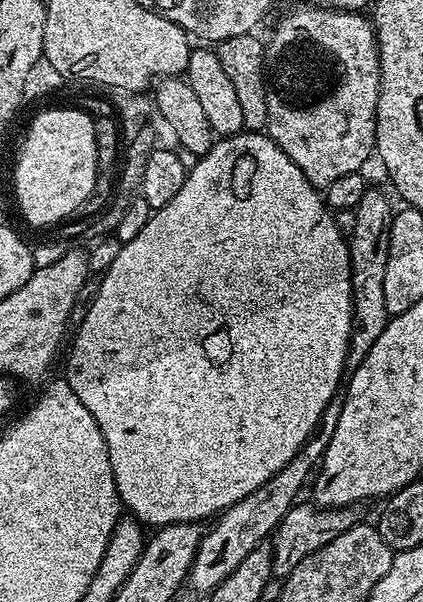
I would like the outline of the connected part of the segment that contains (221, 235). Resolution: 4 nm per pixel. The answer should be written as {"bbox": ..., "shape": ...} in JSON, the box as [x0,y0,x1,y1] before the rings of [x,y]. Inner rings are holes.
{"bbox":[62,130,352,529],"shape":[[[243,130],[239,135],[225,135],[217,138],[209,151],[199,156],[197,164],[188,171],[186,181],[182,181],[182,189],[178,189],[177,195],[148,218],[146,225],[142,225],[142,233],[138,233],[138,237],[134,237],[119,249],[121,251],[113,257],[112,264],[109,265],[108,272],[105,273],[104,280],[101,281],[100,288],[97,289],[96,296],[93,297],[92,304],[89,305],[88,312],[85,313],[84,320],[76,331],[76,340],[68,351],[68,364],[62,371],[63,378],[67,379],[70,389],[74,389],[78,401],[86,405],[90,417],[98,421],[98,429],[102,429],[110,469],[114,473],[116,492],[120,494],[121,504],[126,508],[129,516],[152,529],[175,523],[200,523],[208,518],[211,520],[213,517],[219,517],[222,512],[233,507],[238,501],[242,501],[242,497],[250,497],[250,493],[254,493],[258,485],[264,485],[270,477],[274,477],[274,473],[278,473],[278,469],[282,469],[282,465],[286,465],[286,461],[290,461],[290,457],[294,457],[294,453],[298,453],[298,449],[302,449],[308,442],[312,431],[320,423],[326,405],[330,405],[330,401],[337,398],[341,390],[342,380],[346,375],[344,362],[348,356],[348,342],[352,332],[352,270],[348,240],[335,224],[335,217],[328,204],[324,202],[323,194],[314,184],[306,181],[306,173],[302,173],[302,169],[298,169],[298,165],[294,165],[294,161],[290,161],[290,157],[286,157],[282,149],[278,149],[278,145],[268,134]]]}

